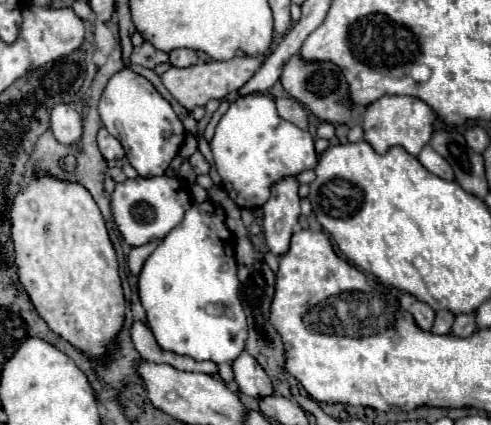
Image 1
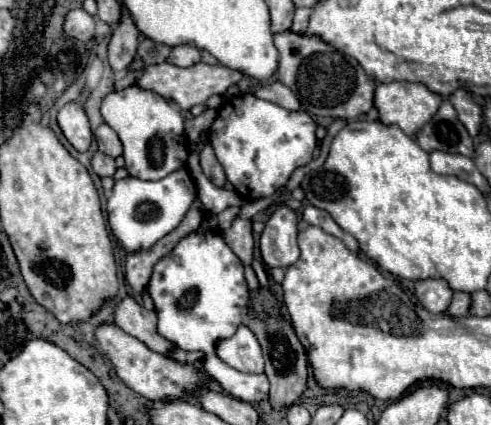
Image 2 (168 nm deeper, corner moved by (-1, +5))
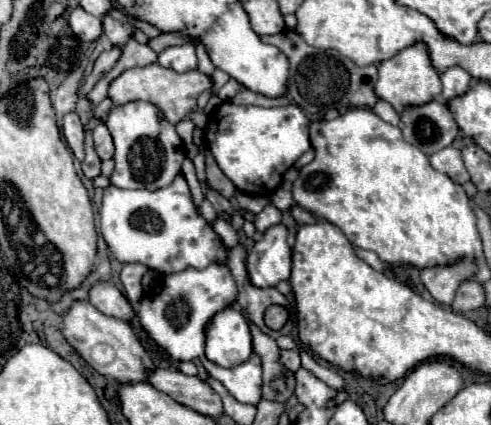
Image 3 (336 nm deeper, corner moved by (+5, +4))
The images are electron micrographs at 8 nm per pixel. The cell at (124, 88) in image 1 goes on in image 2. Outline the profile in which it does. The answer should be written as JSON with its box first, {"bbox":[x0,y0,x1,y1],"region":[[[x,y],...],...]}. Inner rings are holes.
{"bbox":[101,85,189,181],"region":[[[137,85],[127,87],[119,93],[113,91],[103,99],[101,115],[123,143],[125,169],[131,177],[143,181],[159,181],[167,177],[171,171],[177,171],[187,165],[189,149],[183,131],[183,117],[161,95],[145,91]]]}

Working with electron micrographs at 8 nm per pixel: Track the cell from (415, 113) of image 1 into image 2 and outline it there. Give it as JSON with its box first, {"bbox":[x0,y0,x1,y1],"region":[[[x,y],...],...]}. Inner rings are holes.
{"bbox":[375,81,443,135],"region":[[[391,81],[377,83],[375,107],[379,121],[399,125],[407,135],[415,135],[439,109],[443,97],[429,91],[423,83]]]}

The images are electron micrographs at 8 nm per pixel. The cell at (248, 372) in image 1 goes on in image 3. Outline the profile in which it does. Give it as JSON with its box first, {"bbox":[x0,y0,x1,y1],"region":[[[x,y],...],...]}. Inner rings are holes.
{"bbox":[205,306,253,368],"region":[[[231,306],[225,308],[207,328],[205,356],[223,368],[233,368],[249,360],[251,354],[253,344],[245,316]]]}

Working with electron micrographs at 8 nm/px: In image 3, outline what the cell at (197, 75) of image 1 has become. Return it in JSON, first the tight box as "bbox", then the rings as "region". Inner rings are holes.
{"bbox":[109,62,213,124],"region":[[[153,62],[143,68],[129,68],[119,78],[115,78],[113,84],[109,86],[109,98],[113,100],[113,104],[125,104],[131,100],[153,102],[155,106],[159,106],[163,110],[165,118],[171,124],[177,124],[187,116],[189,110],[193,110],[197,106],[199,94],[211,86],[213,86],[213,80],[199,70],[189,70],[189,72],[181,74],[181,72],[175,72],[171,68],[163,68],[161,64]]]}

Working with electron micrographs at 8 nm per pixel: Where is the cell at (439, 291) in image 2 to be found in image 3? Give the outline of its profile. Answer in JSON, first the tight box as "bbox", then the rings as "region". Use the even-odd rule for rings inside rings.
{"bbox":[421,258,475,304],"region":[[[465,258],[451,266],[435,266],[421,270],[421,282],[437,302],[451,304],[457,286],[471,278],[473,272],[475,264],[469,258]]]}

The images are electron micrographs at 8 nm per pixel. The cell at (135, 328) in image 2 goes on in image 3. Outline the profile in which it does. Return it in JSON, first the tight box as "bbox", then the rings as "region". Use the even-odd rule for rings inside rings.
{"bbox":[89,282,135,324],"region":[[[101,282],[101,284],[93,286],[91,292],[89,292],[89,302],[91,302],[99,312],[103,312],[105,316],[123,320],[123,322],[127,322],[127,324],[129,324],[129,320],[133,320],[133,316],[135,316],[129,300],[127,300],[127,298],[117,290],[117,286],[111,284],[111,282]]]}

